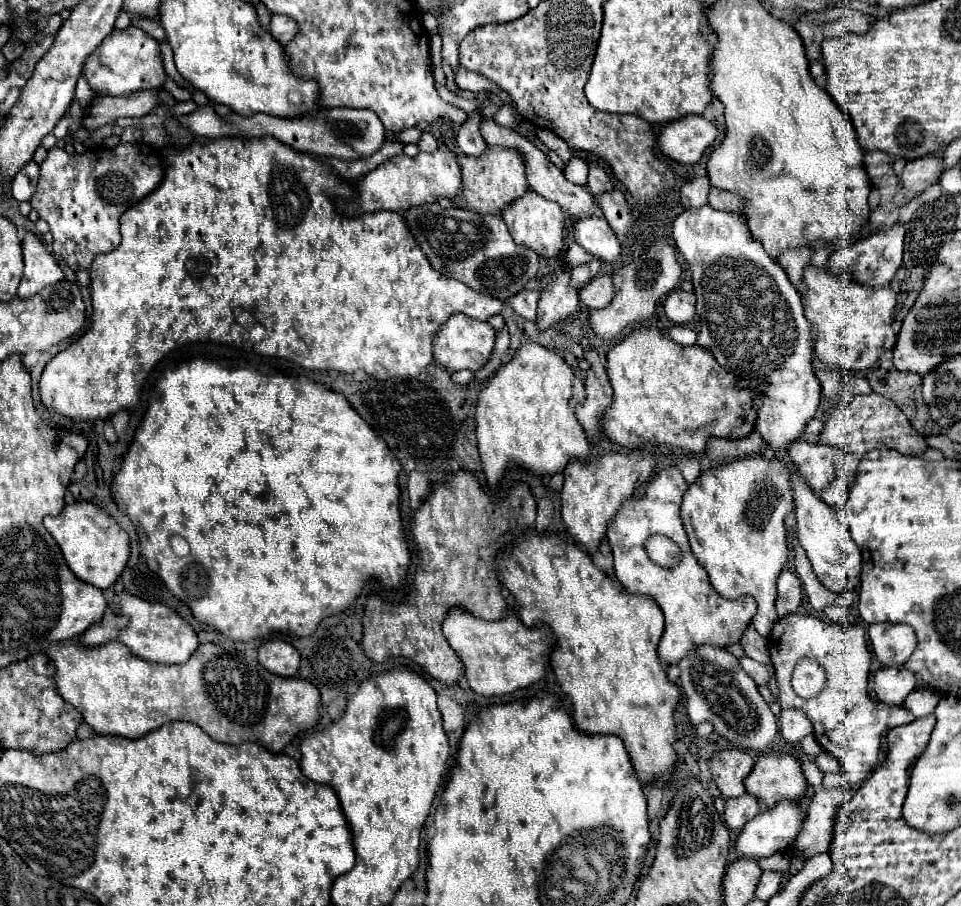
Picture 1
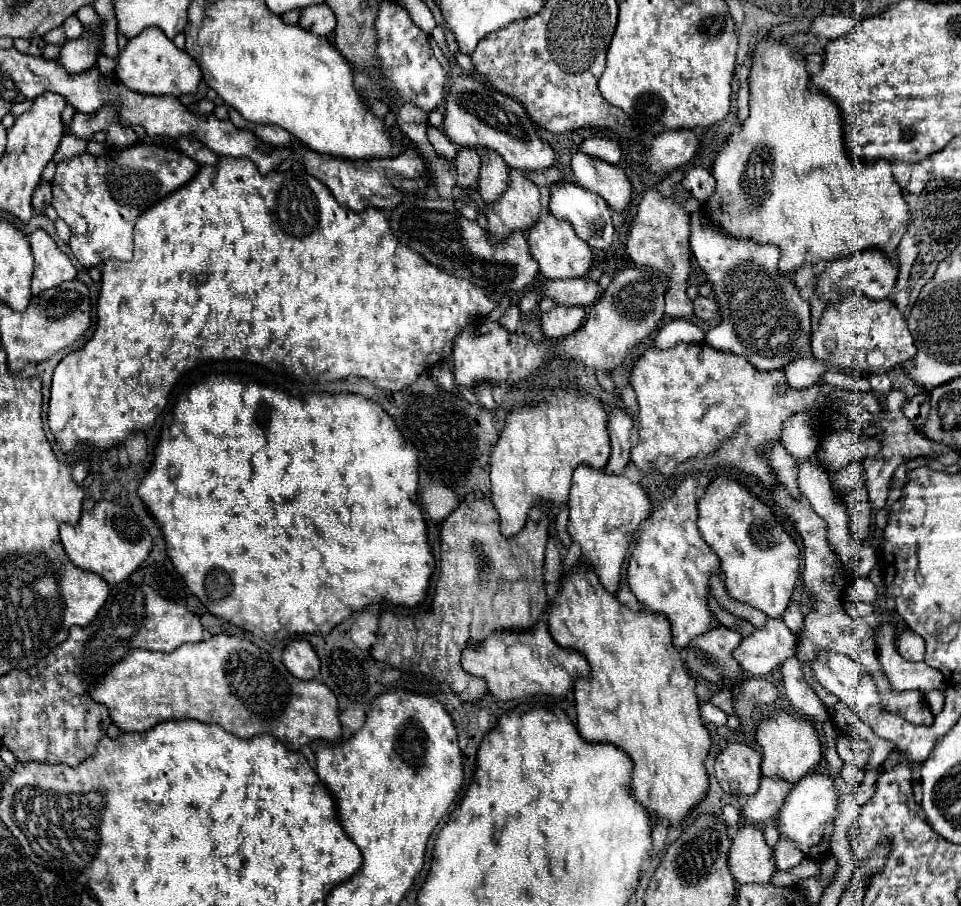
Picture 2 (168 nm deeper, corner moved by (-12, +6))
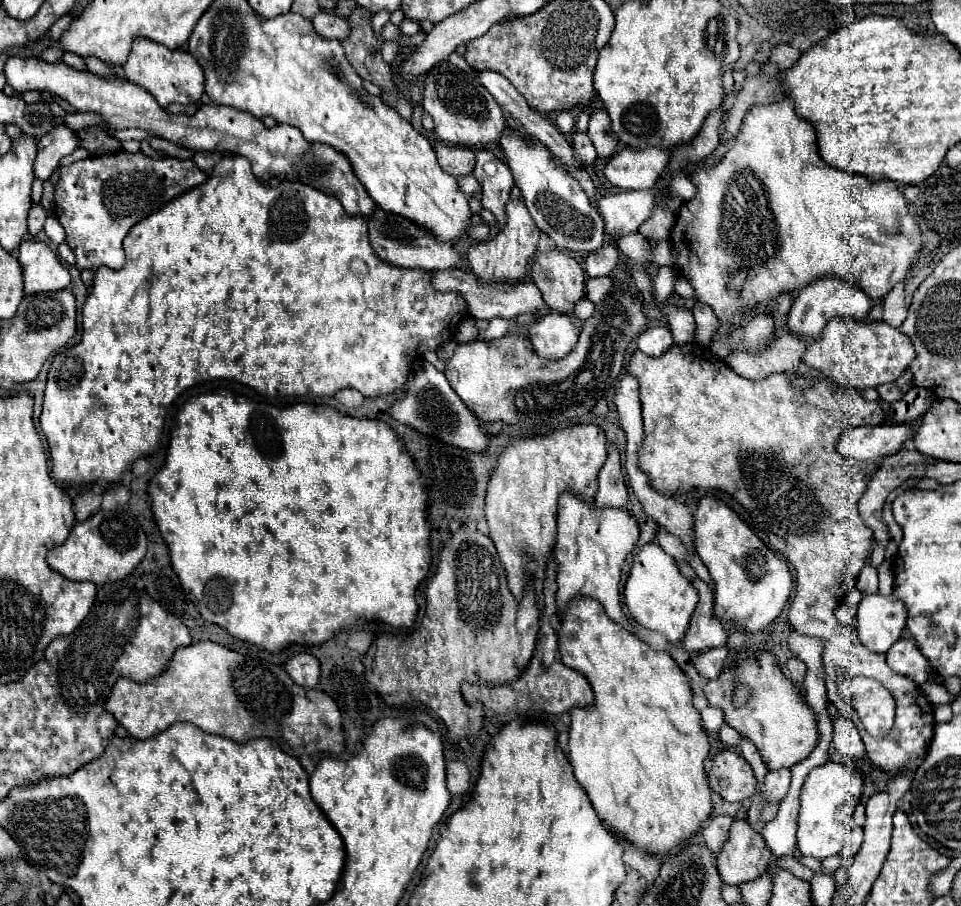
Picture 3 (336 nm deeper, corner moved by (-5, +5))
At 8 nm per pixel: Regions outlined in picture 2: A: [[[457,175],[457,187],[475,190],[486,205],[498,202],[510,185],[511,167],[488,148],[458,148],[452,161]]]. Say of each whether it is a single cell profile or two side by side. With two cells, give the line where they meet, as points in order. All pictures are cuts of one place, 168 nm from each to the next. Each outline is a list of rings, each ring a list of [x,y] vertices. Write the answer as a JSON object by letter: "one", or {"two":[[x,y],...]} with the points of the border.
{"A":{"two":[[478,149],[480,166],[476,190]]}}

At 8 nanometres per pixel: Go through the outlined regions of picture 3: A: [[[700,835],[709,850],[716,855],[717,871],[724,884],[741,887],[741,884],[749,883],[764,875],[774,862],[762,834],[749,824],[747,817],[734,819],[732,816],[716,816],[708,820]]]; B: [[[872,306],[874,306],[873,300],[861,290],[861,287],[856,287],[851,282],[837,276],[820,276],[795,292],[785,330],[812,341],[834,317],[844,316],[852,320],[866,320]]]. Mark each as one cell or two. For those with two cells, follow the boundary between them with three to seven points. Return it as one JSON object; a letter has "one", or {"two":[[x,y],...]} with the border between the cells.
{"A":{"two":[[734,819],[728,827],[725,841],[716,854]]},"B":"one"}

